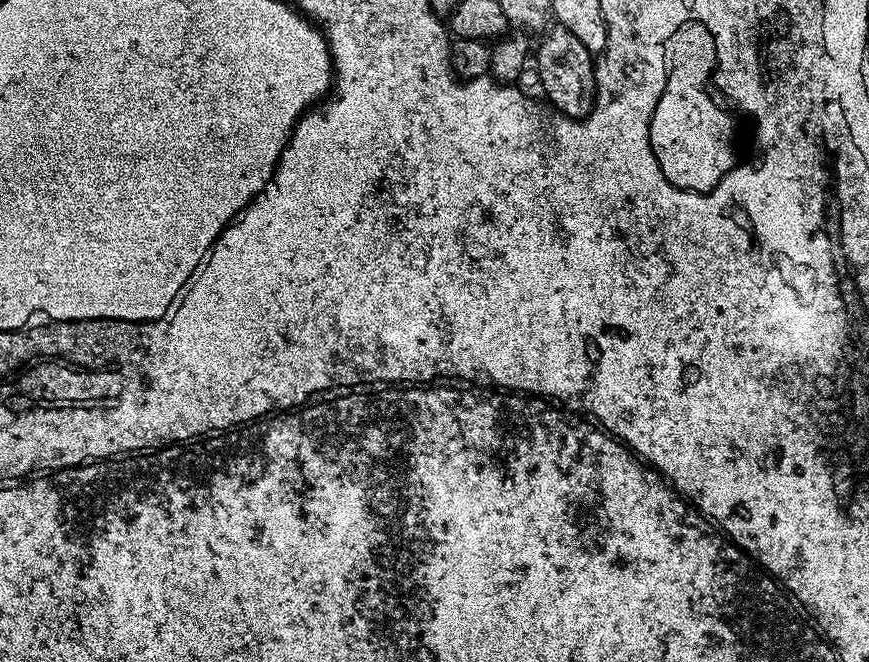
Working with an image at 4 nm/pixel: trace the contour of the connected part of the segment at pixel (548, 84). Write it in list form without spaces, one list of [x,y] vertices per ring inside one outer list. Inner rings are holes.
[[[552,26],[539,37],[540,45],[534,48],[534,64],[540,75],[540,84],[548,95],[547,103],[557,113],[573,118],[583,118],[592,109],[596,98],[596,65],[594,54],[570,34],[570,30]],[[541,39],[541,40],[540,40]],[[552,104],[553,105],[552,105]]]

